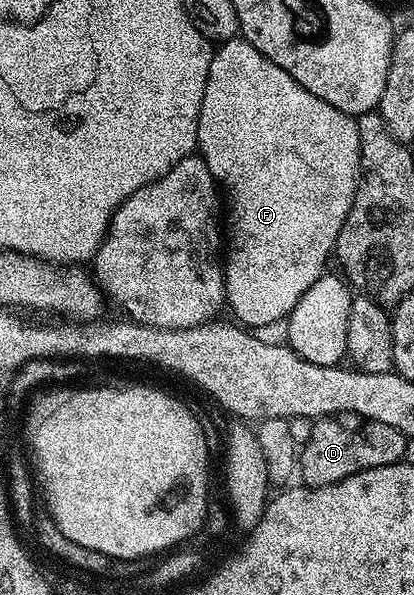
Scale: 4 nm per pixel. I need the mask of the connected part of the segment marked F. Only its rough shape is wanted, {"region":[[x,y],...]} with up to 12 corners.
{"region":[[237,35],[196,144],[227,308],[287,317],[360,176],[355,120]]}

